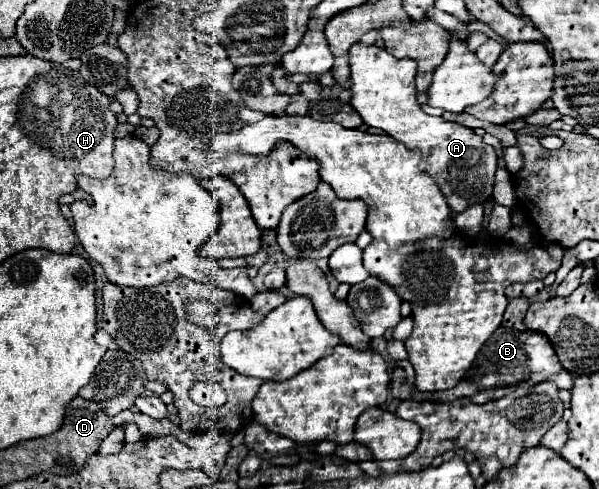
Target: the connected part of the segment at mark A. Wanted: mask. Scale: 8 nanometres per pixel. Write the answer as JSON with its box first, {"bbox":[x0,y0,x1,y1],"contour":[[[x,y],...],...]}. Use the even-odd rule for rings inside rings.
{"bbox":[350,43,498,215],"contour":[[[356,43],[356,47],[352,47],[352,51],[350,51],[350,67],[352,67],[352,75],[350,75],[352,99],[350,99],[350,105],[354,105],[354,109],[360,113],[360,117],[364,119],[364,123],[368,127],[382,129],[384,133],[402,141],[408,149],[420,149],[422,151],[420,167],[438,183],[438,187],[446,195],[448,207],[454,215],[462,213],[464,209],[468,209],[474,203],[482,205],[492,197],[494,175],[498,169],[498,155],[496,155],[494,147],[486,145],[482,141],[482,135],[476,135],[470,127],[450,123],[450,121],[444,121],[442,117],[432,117],[432,115],[426,115],[422,111],[420,103],[416,101],[416,93],[418,93],[416,85],[414,85],[416,63],[412,63],[412,59],[402,61],[402,59],[388,55],[388,51],[376,47],[376,45],[366,47],[362,43]]]}

